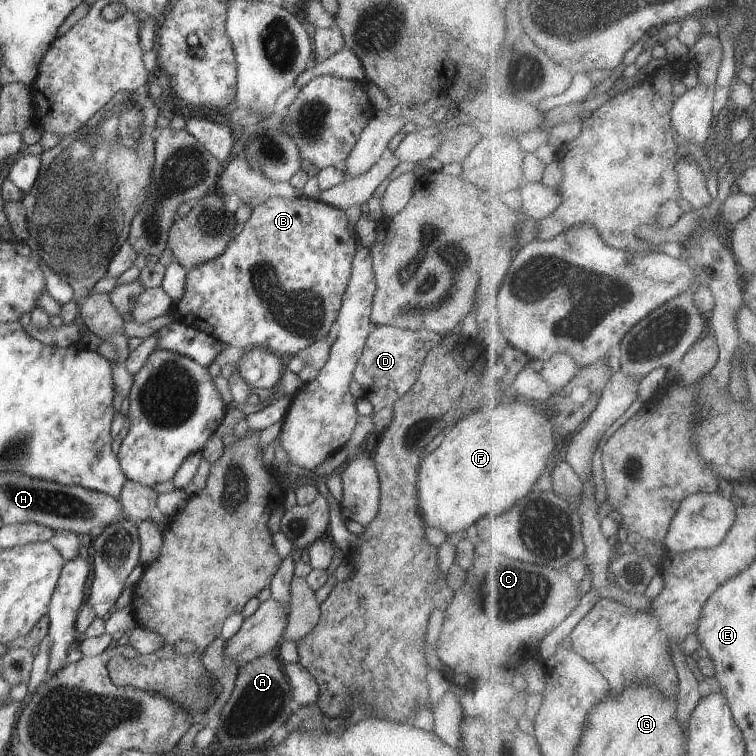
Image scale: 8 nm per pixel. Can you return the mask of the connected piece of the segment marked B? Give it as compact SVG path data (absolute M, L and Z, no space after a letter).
M304 196L291 199L269 198L262 205L252 208L250 218L246 220L243 230L229 242L226 250L219 257L189 269L186 279L187 285L182 298L173 301L169 312L164 316L167 318L168 314L171 314L171 317L176 321L208 333L226 346L230 345L244 350L252 347L264 347L282 358L283 356L287 356L287 358L295 356L298 350L314 344L317 340L326 338L330 327L337 322L343 296L351 277L353 256L359 247L359 243L356 242L358 241L357 238L354 240L352 234L348 232L348 222L345 211L320 200L310 200Z

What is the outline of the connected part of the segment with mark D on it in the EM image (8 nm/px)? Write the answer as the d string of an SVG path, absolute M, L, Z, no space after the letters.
M378 325L366 339L365 348L353 372L356 382L363 387L363 398L370 401L374 412L392 407L401 399L418 380L420 368L424 366L424 358L443 336L422 329L413 331L388 325Z

